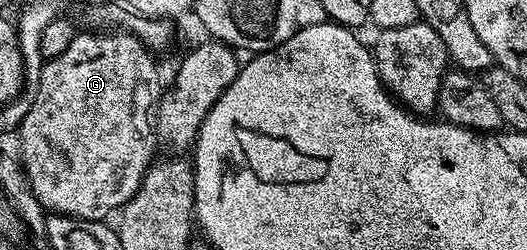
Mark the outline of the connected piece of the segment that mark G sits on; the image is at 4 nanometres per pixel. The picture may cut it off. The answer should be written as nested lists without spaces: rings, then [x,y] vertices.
[[[76,33],[73,44],[61,56],[43,63],[31,107],[19,125],[19,139],[27,186],[44,211],[85,220],[106,219],[106,214],[114,215],[135,195],[156,157],[153,115],[165,86],[159,83],[156,55],[135,34],[122,33]]]

